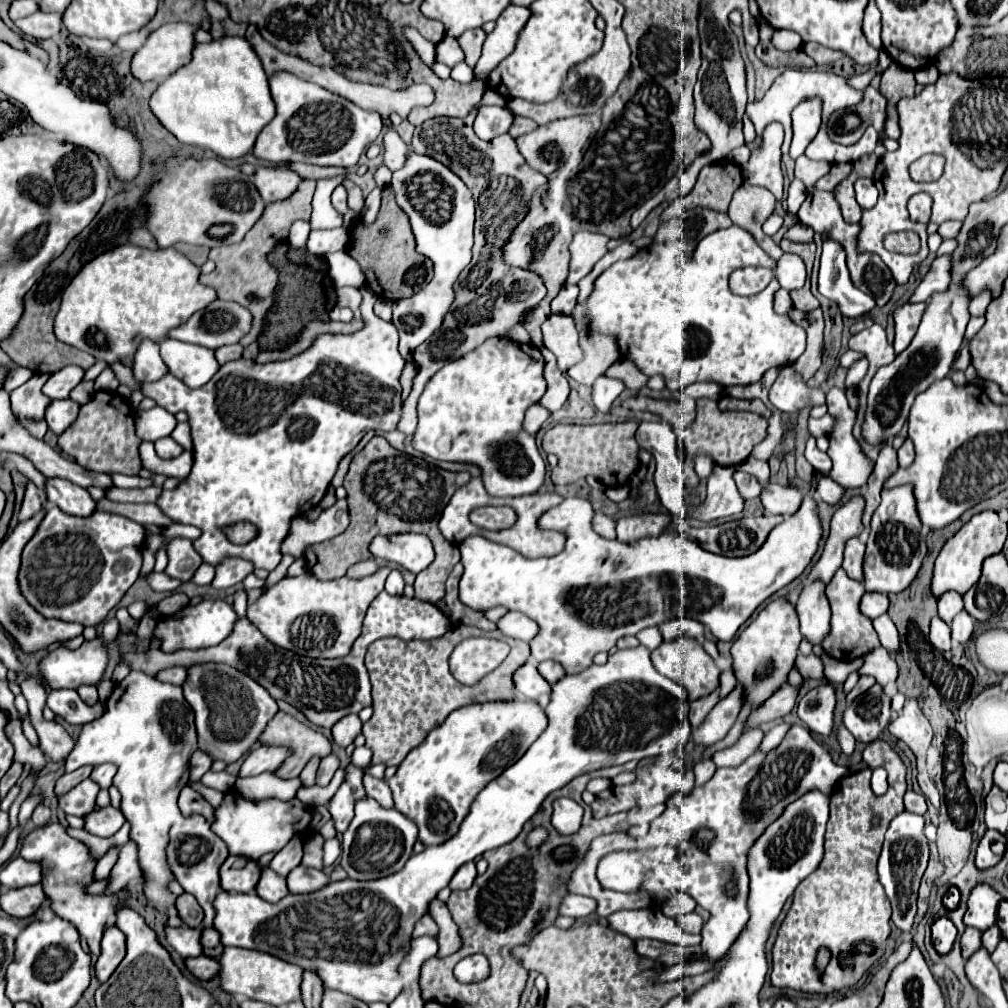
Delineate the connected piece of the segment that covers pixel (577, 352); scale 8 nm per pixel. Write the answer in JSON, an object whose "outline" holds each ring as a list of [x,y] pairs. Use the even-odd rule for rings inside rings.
{"outline":[[[551,315],[543,323],[543,343],[549,351],[555,353],[559,369],[567,371],[583,359],[583,351],[577,341],[577,329],[567,315]]]}

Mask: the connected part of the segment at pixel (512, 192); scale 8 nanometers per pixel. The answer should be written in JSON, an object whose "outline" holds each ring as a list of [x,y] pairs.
{"outline":[[[473,115],[446,121],[449,123],[447,133],[423,133],[423,129],[417,127],[413,134],[413,149],[435,157],[463,179],[463,183],[477,195],[477,215],[495,215],[495,223],[519,223],[527,213],[533,189],[547,183],[547,177],[527,165],[511,135],[505,133],[493,141],[481,141],[473,133]]]}

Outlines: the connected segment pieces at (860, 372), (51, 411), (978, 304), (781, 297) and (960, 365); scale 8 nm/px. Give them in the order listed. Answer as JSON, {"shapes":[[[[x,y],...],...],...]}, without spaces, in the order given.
{"shapes":[[[[859,359],[855,361],[849,369],[847,369],[847,377],[845,377],[845,385],[847,387],[855,387],[863,377],[865,377],[865,371],[867,371],[867,361],[865,359]]],[[[55,399],[55,401],[51,401],[51,405],[45,413],[45,421],[55,435],[61,435],[77,419],[77,413],[79,413],[79,405],[75,401]]],[[[983,291],[981,295],[977,295],[977,297],[973,297],[971,301],[969,301],[969,313],[971,313],[971,317],[975,317],[975,315],[985,315],[985,309],[987,309],[987,305],[991,303],[991,297]]],[[[779,289],[779,291],[775,293],[775,311],[777,311],[777,313],[789,313],[791,307],[793,307],[793,305],[791,305],[789,293],[787,293],[785,289]]],[[[964,340],[958,356],[951,366],[951,370],[962,370],[965,371],[967,367],[971,364],[971,355],[969,353],[968,343]]]]}

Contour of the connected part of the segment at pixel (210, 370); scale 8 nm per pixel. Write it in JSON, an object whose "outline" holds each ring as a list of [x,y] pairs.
{"outline":[[[165,339],[159,347],[167,369],[189,387],[205,385],[205,381],[209,381],[219,369],[213,351],[201,345],[185,345],[181,341]]]}

